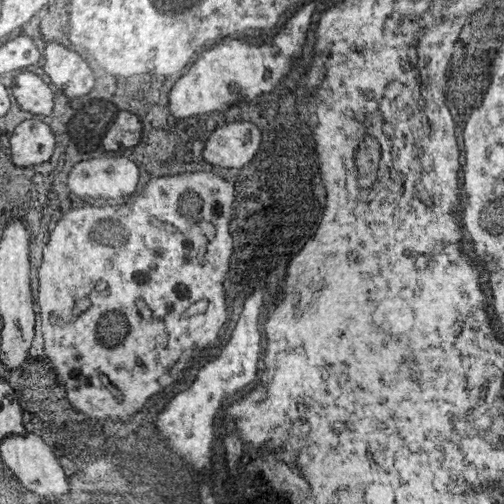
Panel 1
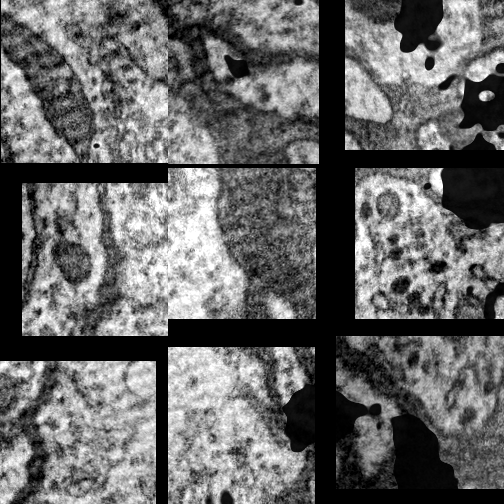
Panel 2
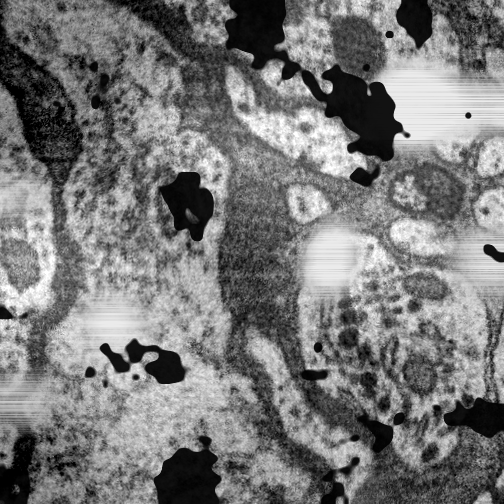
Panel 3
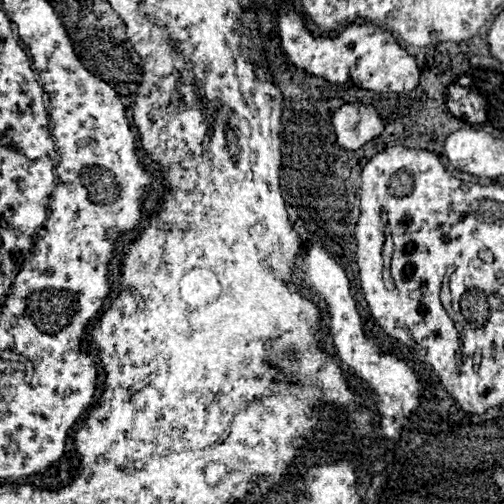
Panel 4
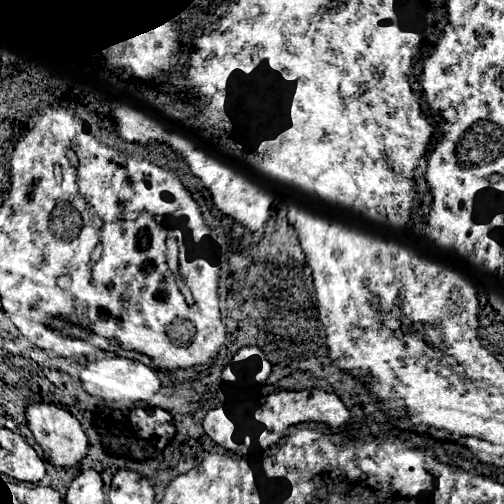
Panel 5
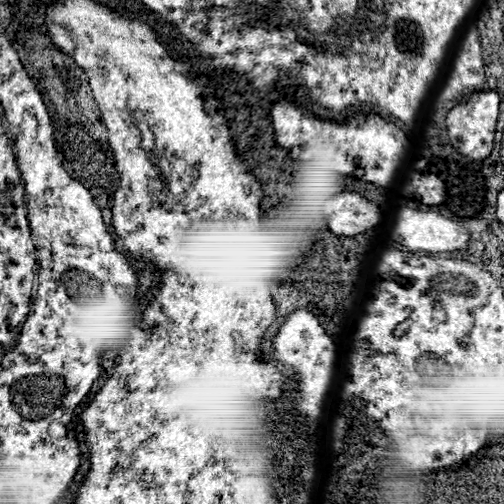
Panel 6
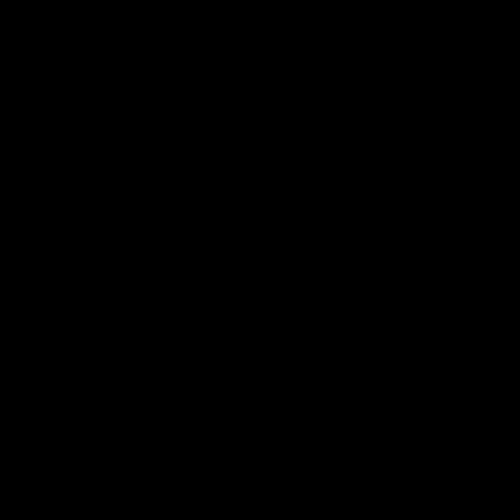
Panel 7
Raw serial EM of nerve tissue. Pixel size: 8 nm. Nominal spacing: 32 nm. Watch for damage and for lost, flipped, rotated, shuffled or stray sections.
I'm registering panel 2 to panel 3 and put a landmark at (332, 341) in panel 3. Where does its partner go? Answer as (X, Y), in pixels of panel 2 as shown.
(383, 291)

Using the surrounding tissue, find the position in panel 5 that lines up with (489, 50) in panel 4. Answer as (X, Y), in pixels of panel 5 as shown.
(149, 480)

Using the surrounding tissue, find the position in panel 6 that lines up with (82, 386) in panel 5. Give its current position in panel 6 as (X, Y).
(473, 237)

